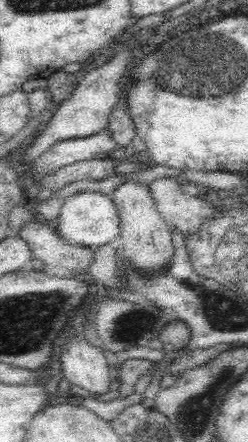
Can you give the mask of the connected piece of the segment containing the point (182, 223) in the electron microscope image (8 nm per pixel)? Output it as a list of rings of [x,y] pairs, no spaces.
[[[159,178],[147,187],[168,228],[177,228],[185,237],[195,234],[207,218],[221,210],[216,204],[201,200],[199,196],[187,195],[177,178]]]

